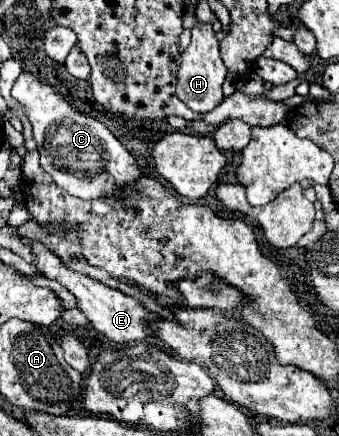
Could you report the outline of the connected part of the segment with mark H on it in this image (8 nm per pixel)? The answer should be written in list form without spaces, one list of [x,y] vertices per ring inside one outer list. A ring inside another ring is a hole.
[[[196,23],[192,27],[192,41],[182,51],[182,61],[178,67],[178,81],[176,81],[176,95],[196,113],[212,111],[222,99],[222,83],[226,77],[226,67],[220,57],[220,43],[210,23]]]

